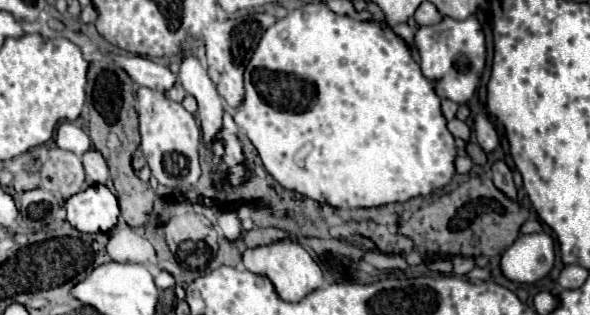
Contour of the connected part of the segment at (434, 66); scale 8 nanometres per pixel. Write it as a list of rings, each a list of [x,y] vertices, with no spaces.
[[[446,16],[434,26],[420,26],[414,42],[422,58],[420,66],[424,76],[438,80],[436,94],[456,104],[466,104],[476,92],[482,70],[486,66],[486,42],[478,18],[468,16],[466,20],[452,20]]]

